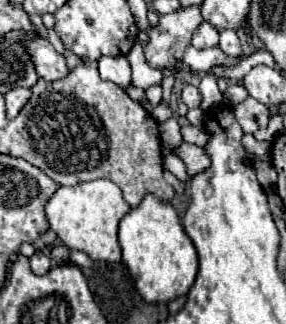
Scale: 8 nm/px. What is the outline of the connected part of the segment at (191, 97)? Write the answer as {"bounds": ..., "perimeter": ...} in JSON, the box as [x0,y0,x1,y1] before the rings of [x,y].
{"bounds":[182,86,200,108],"perimeter":[[[184,86],[182,96],[184,96],[184,104],[188,108],[198,108],[200,106],[200,92],[198,92],[196,86]]]}

